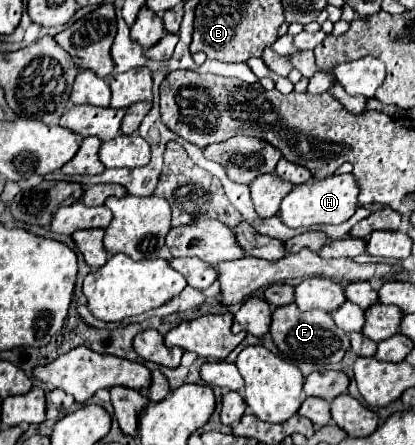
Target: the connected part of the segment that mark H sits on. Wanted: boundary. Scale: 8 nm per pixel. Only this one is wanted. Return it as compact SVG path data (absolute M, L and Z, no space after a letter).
M331 175L321 181L313 183L303 183L295 185L291 193L283 199L281 209L279 209L279 219L291 227L313 227L313 225L339 225L345 223L357 209L357 183L353 175Z

